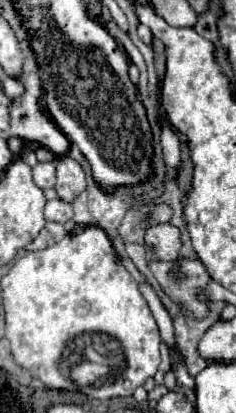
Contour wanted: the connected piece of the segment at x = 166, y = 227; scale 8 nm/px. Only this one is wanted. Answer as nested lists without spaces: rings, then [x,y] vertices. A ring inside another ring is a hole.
[[[157,224],[147,230],[145,244],[155,250],[155,258],[159,260],[175,260],[179,256],[179,228],[171,224]]]

